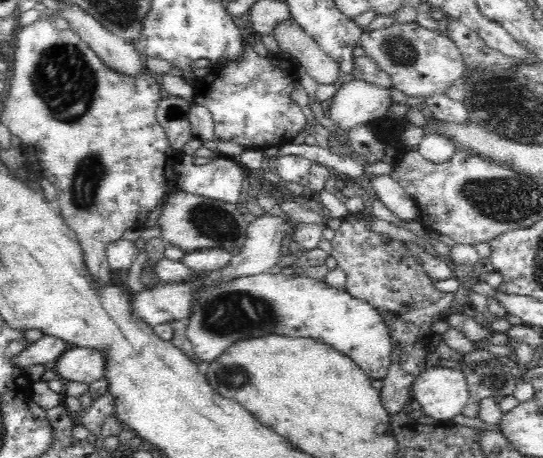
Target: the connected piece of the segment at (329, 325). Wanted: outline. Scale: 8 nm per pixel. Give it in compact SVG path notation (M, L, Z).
M267 272L237 278L215 290L199 292L199 302L193 306L186 328L186 338L204 366L221 356L231 342L257 338L269 332L317 338L323 345L329 345L351 359L369 379L386 378L392 364L391 332L374 306L353 298L346 290L296 272L290 275Z

